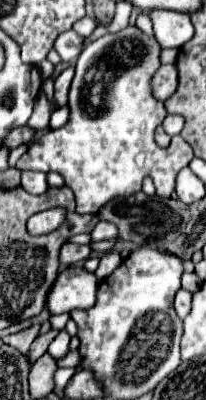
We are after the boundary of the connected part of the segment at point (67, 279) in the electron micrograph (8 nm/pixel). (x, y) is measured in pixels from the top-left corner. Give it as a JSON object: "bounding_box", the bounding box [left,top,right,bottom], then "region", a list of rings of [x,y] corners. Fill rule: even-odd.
{"bounding_box":[47,266,99,314],"region":[[[69,266],[57,276],[47,296],[47,306],[51,314],[63,314],[77,308],[91,308],[97,302],[97,288],[99,284],[93,272],[87,272],[83,266]]]}

